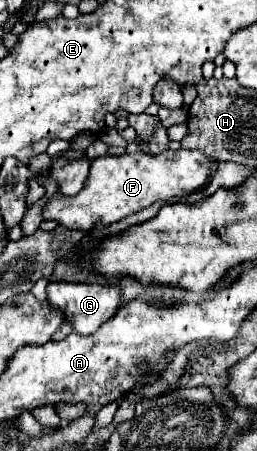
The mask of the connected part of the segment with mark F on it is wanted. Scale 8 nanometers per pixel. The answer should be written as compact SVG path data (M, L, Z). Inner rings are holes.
M163 150L155 156L151 154L123 154L123 156L103 156L91 162L91 172L85 188L77 196L53 194L43 206L41 216L45 220L57 220L61 226L71 230L91 230L97 226L113 224L153 202L171 202L199 190L209 176L215 172L215 162L199 150Z

